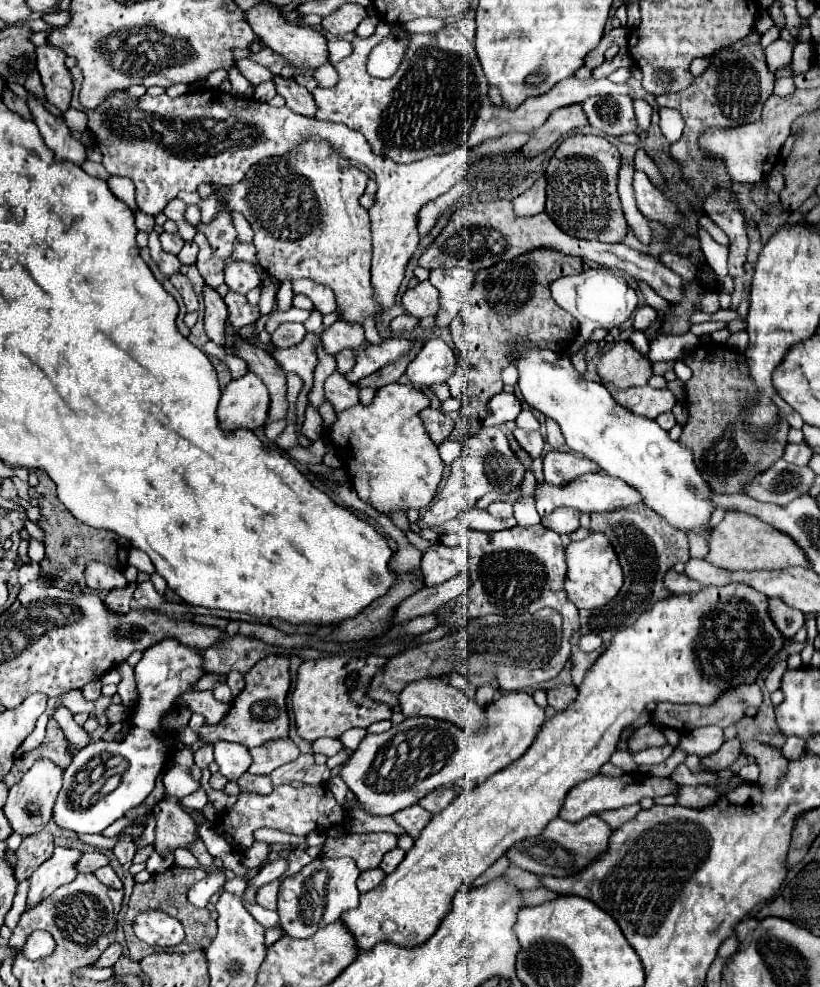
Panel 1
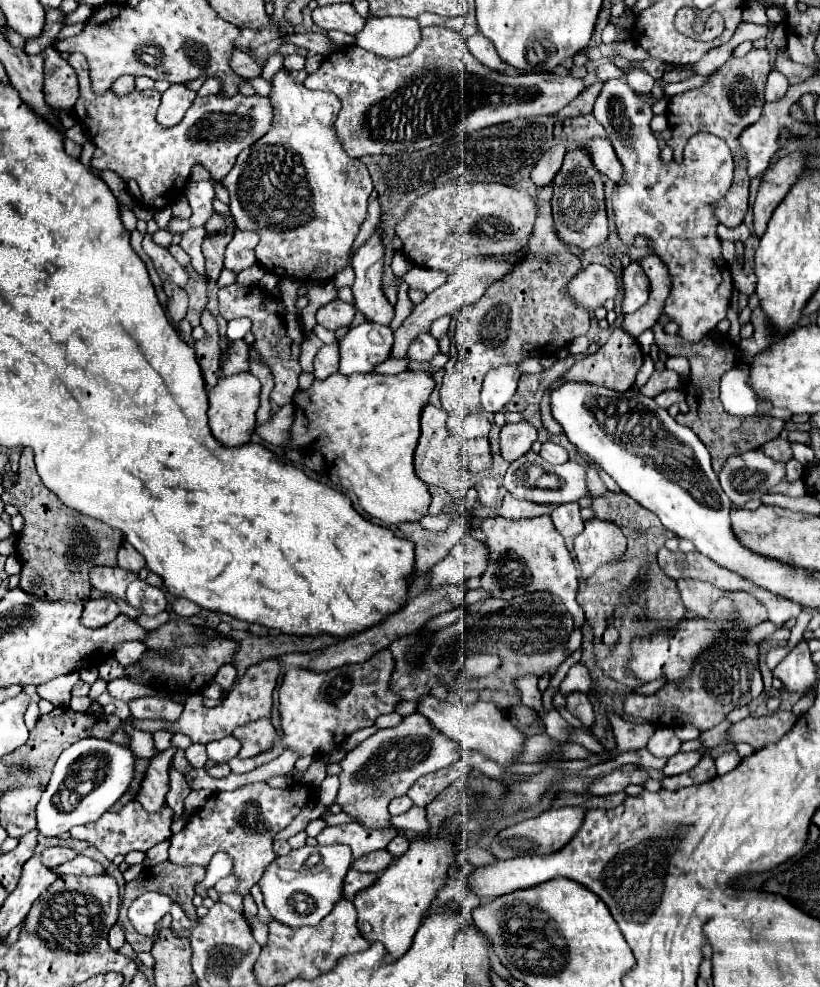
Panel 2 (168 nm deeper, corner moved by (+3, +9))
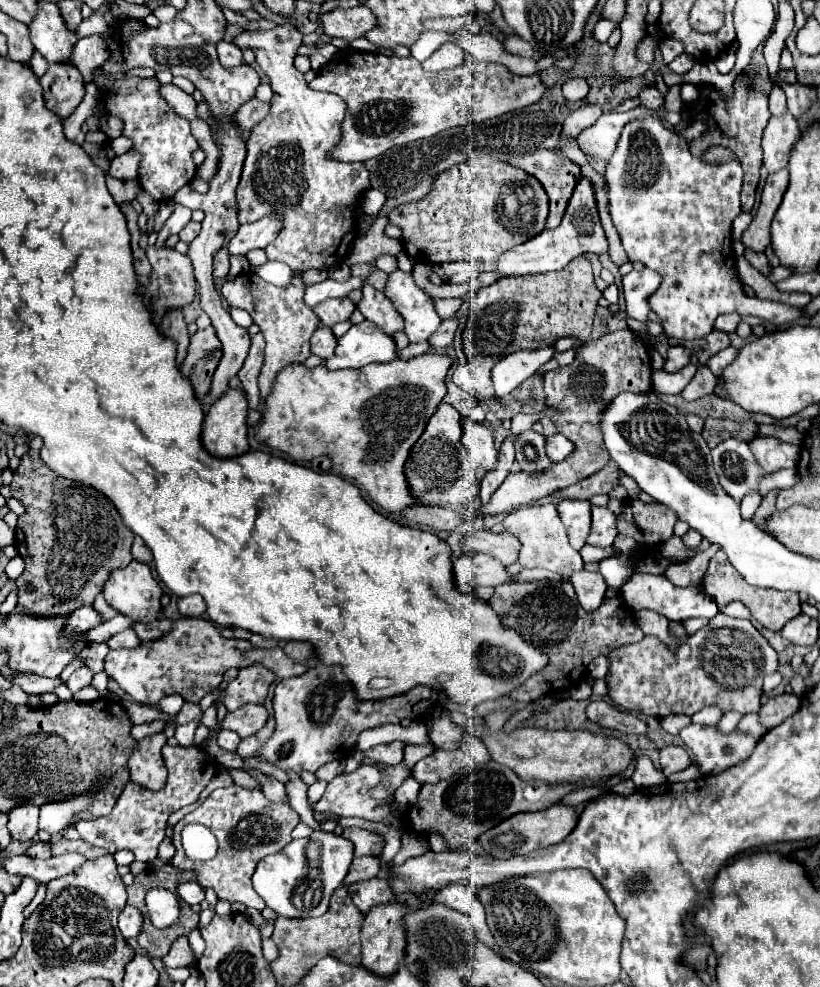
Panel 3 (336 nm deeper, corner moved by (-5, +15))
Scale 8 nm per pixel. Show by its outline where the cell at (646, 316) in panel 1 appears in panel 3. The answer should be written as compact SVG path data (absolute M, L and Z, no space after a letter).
M649 268L637 272L631 270L629 274L623 276L623 294L627 302L627 318L635 320L647 320L647 314L651 312L649 308L649 298L651 294L659 288L661 276Z

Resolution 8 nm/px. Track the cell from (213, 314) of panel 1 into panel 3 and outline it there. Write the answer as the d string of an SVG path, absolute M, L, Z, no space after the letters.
M209 326L191 336L189 354L183 362L183 374L191 378L197 398L203 398L211 388L211 378L221 360L221 342L215 328Z

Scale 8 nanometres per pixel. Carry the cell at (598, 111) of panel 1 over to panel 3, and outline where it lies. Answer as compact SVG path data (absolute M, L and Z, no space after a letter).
M659 118L631 120L607 164L609 212L631 262L643 262L661 274L663 282L649 306L661 318L665 334L679 340L705 338L719 314L751 314L775 326L801 316L799 308L753 300L743 292L731 248L731 222L741 212L741 162L733 156L721 164L693 158L685 140L667 130Z

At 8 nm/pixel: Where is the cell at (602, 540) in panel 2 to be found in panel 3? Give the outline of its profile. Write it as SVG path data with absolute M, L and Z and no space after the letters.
M591 508L593 514L593 526L591 534L587 538L587 544L599 546L599 548L609 548L613 546L613 540L617 536L617 526L615 526L615 514L609 512L607 508Z

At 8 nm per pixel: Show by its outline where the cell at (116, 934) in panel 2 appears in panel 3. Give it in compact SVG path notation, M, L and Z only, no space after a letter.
M125 906L121 916L119 916L119 930L123 934L123 938L135 938L139 932L141 932L141 912L133 906Z

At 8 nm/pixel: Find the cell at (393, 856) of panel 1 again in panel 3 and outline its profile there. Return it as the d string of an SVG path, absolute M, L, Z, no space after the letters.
M361 856L361 858L355 858L353 864L351 864L351 870L345 878L345 884L353 884L357 880L369 880L369 878L375 878L381 870L381 862L379 858L375 856Z

